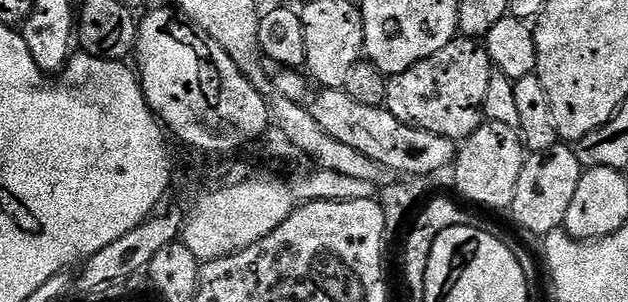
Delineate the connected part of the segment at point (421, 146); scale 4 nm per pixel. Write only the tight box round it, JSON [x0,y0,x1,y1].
[309,88,456,178]

